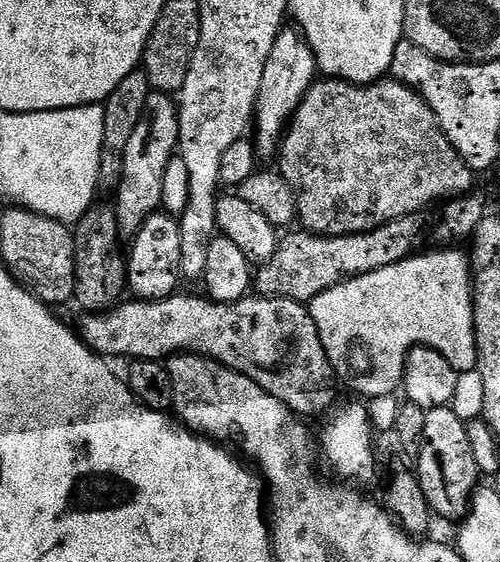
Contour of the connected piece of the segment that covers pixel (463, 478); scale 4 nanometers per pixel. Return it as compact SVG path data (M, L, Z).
M451 405L428 409L425 412L425 435L417 451L417 476L432 514L439 516L440 513L443 517L458 518L480 484L479 461L475 458L475 449L471 446L467 429L468 422L463 421L458 408Z

